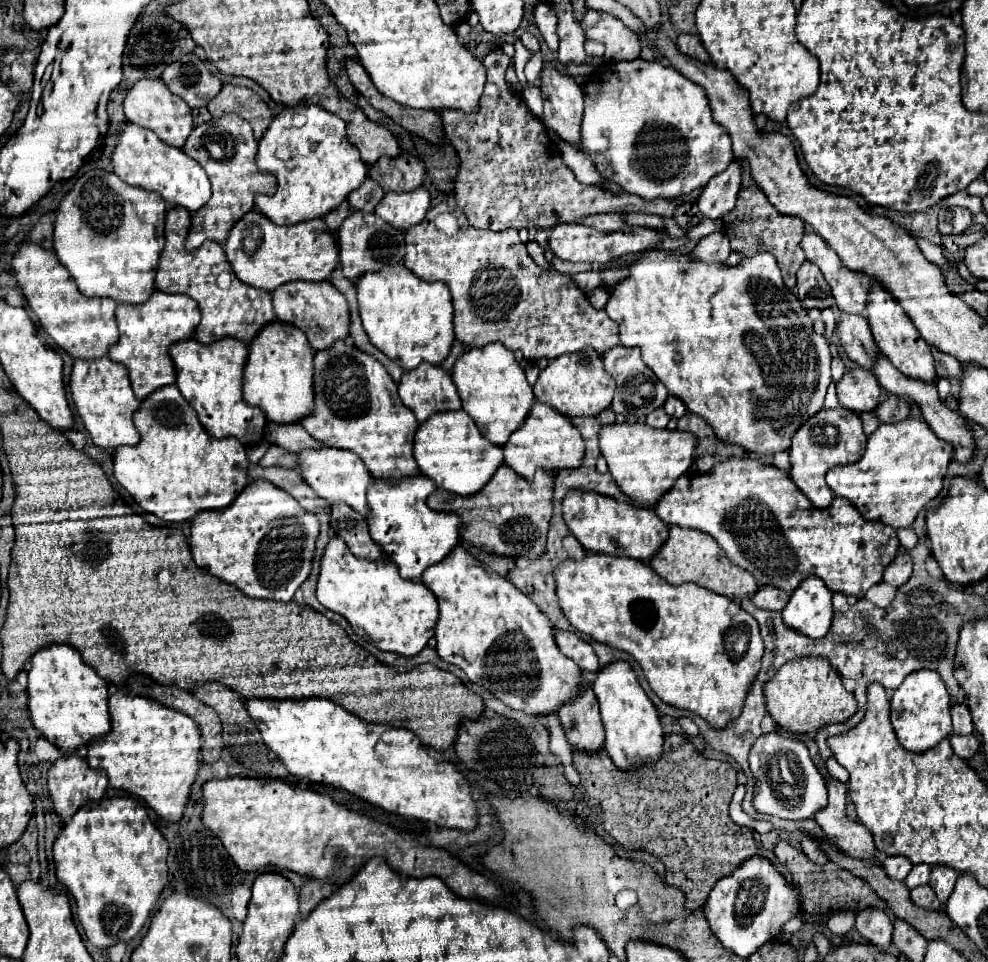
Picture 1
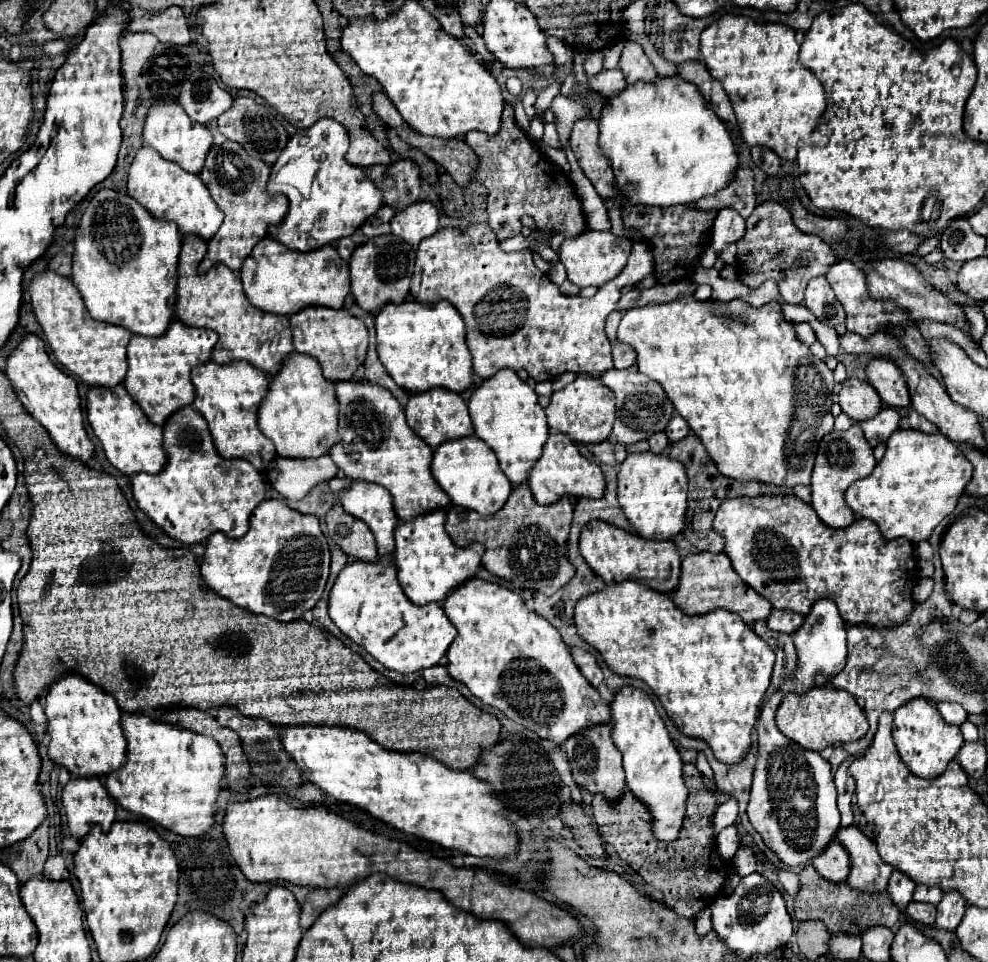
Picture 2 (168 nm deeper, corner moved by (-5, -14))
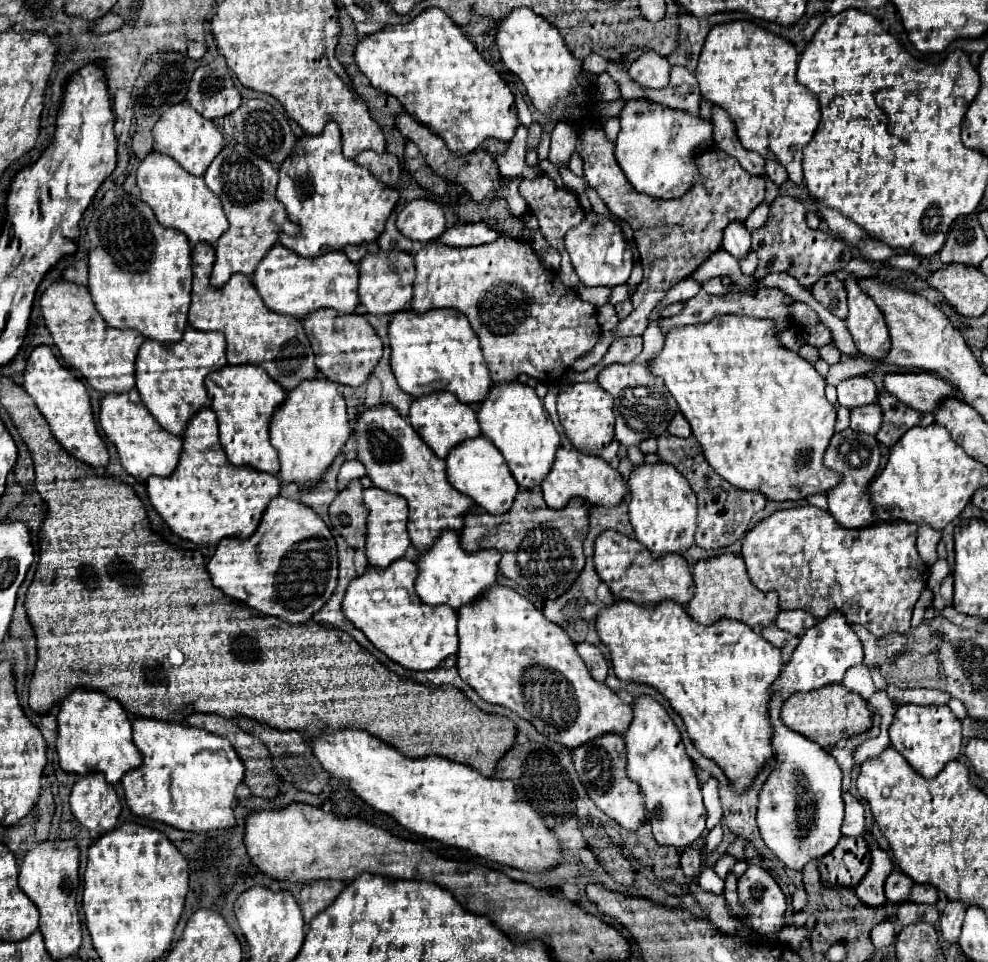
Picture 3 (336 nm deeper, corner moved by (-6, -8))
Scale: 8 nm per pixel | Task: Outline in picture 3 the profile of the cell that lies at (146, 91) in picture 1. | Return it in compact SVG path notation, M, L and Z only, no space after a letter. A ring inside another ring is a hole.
M184 103L172 105L154 125L154 151L172 157L180 167L198 177L204 175L204 171L208 169L208 165L214 161L214 157L220 153L222 147L224 135L218 131L218 127Z

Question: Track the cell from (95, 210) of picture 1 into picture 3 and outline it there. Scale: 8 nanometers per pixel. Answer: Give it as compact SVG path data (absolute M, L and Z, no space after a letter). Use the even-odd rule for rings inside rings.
M110 189L94 211L88 239L88 291L104 321L116 329L136 329L160 343L180 341L188 329L186 313L192 293L192 247L186 237L158 225L142 199Z

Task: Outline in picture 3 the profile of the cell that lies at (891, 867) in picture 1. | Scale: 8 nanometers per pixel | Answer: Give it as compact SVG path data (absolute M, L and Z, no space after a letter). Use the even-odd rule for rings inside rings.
M894 871L886 879L886 899L890 903L902 903L908 899L910 887L912 887L912 879L900 871Z

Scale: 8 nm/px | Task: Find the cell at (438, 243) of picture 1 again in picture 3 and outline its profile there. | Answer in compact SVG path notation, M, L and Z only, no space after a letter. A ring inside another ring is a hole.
M500 235L492 243L478 247L446 247L436 243L426 243L416 255L416 279L414 279L414 313L428 313L432 309L456 309L464 313L480 339L484 359L490 367L494 383L516 381L518 375L534 377L546 385L552 385L560 375L572 367L572 363L588 353L600 339L598 311L592 303L582 301L572 287L566 287L558 273L546 269L532 245L524 239L512 239Z

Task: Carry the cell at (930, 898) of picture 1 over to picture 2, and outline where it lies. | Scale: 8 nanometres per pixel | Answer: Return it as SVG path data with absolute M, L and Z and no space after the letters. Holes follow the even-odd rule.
M911 901L905 909L905 913L919 925L927 925L931 927L935 923L935 905L927 905L927 903L917 903Z

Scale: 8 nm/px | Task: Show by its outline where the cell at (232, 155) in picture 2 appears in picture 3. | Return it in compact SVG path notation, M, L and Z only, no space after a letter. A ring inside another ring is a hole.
M226 145L206 169L204 183L214 195L220 197L230 221L230 229L216 243L216 263L212 269L210 285L222 287L234 273L252 275L258 261L262 261L270 247L278 243L280 233L298 233L298 225L286 217L286 209L278 209L278 169L270 161L250 153L244 145Z

